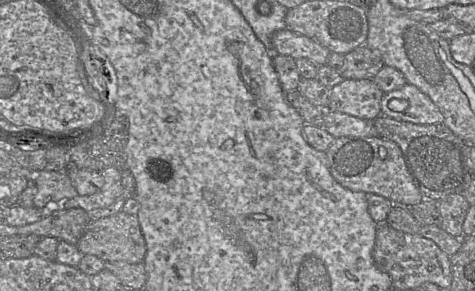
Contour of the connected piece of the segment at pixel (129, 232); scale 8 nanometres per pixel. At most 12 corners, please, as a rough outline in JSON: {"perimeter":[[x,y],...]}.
{"perimeter":[[137,215],[91,220],[76,245],[105,263],[143,263]]}

